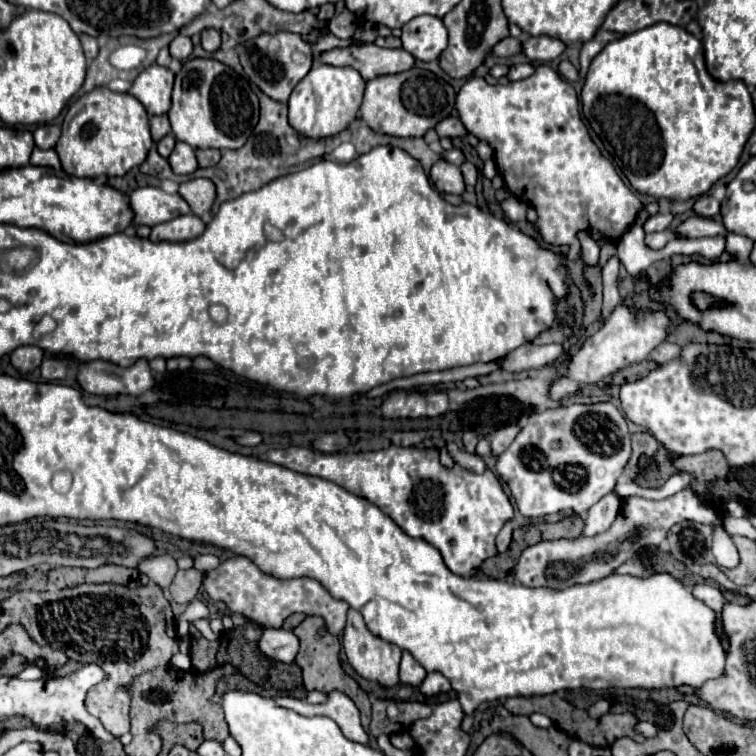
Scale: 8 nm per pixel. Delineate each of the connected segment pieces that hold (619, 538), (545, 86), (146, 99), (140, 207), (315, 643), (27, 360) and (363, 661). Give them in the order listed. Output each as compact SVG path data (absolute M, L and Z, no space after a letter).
M683 490L663 500L647 500L641 496L629 496L623 498L619 516L615 518L613 526L593 538L575 538L575 540L551 540L551 542L539 542L535 546L529 546L523 550L517 566L515 576L523 586L549 586L555 590L563 590L575 584L589 584L595 580L601 580L605 576L611 576L617 566L621 566L627 560L635 560L635 552L649 546L657 548L665 540L671 526L679 522L699 522L699 524L711 524L713 530L713 542L711 551L717 558L717 566L721 568L733 568L739 564L739 554L733 538L723 528L723 520L717 516L717 512L707 506L695 492Z
M539 64L533 76L519 82L509 82L505 86L491 86L483 78L473 76L457 94L457 110L465 128L479 140L487 140L493 146L495 162L501 176L505 178L507 188L519 200L537 208L539 218L535 224L543 240L557 246L569 244L567 258L575 260L581 252L581 244L575 238L577 230L589 230L595 240L599 236L619 240L619 236L629 228L637 212L643 208L641 200L623 184L611 162L601 156L585 124L581 122L577 92L553 68Z
M151 64L135 78L129 94L133 94L145 106L149 116L155 116L167 114L171 108L171 90L173 72L159 64Z
M145 186L131 192L129 204L133 210L133 226L155 226L191 212L189 204L179 194L167 194L155 186Z
M307 616L297 628L293 628L293 634L299 638L301 646L299 646L299 654L295 658L297 666L301 668L303 672L303 684L307 690L321 690L321 692L331 692L331 690L339 690L343 694L347 694L349 698L353 698L353 702L357 704L357 708L361 710L361 718L367 722L369 726L369 720L371 720L371 702L369 702L369 696L367 692L351 678L343 672L341 668L341 662L339 662L339 642L337 642L337 636L331 636L331 634L323 634L319 636L317 630L323 626L323 618L319 616Z
M19 346L11 352L11 364L21 372L31 372L41 364L43 350L39 346Z
M349 608L347 612L347 626L345 626L345 636L343 636L343 648L347 654L349 664L357 670L357 674L361 674L367 680L375 680L383 686L395 686L399 684L399 654L393 654L395 644L387 644L387 640L375 636L367 626L365 620L359 612L355 612L353 608Z

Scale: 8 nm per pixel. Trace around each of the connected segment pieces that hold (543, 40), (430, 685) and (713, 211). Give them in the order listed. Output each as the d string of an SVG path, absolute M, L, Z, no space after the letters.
M527 36L523 40L523 48L527 58L531 60L555 60L563 54L563 50L567 48L559 38L551 38L551 36Z
M429 672L423 680L423 684L419 686L419 690L425 694L425 696L435 696L435 694L441 694L441 692L449 692L451 690L451 684L449 680L439 674L439 672Z
M703 194L697 198L695 206L693 206L695 214L697 216L703 216L703 218L713 218L719 214L719 200L715 200L711 194Z

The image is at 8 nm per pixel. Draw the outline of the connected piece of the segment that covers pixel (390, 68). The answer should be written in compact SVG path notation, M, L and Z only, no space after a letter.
M361 44L361 46L349 46L349 48L333 48L331 52L325 52L319 62L333 64L333 66L351 66L355 68L363 80L373 80L383 74L397 74L411 70L415 64L415 58L403 50L389 50L379 48L375 44Z

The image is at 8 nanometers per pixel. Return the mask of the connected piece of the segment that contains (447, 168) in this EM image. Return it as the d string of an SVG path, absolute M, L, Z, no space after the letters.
M439 160L431 168L431 180L439 192L449 192L449 194L463 194L465 192L465 182L459 166Z

